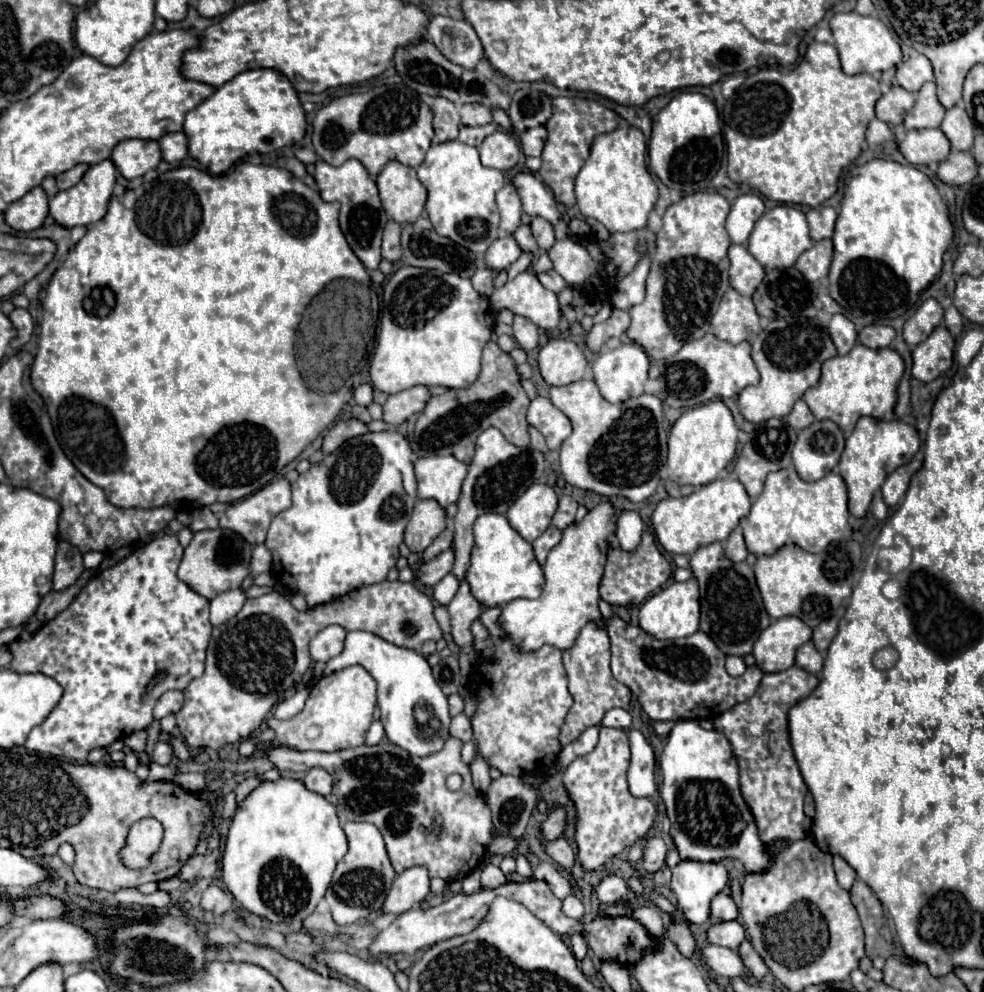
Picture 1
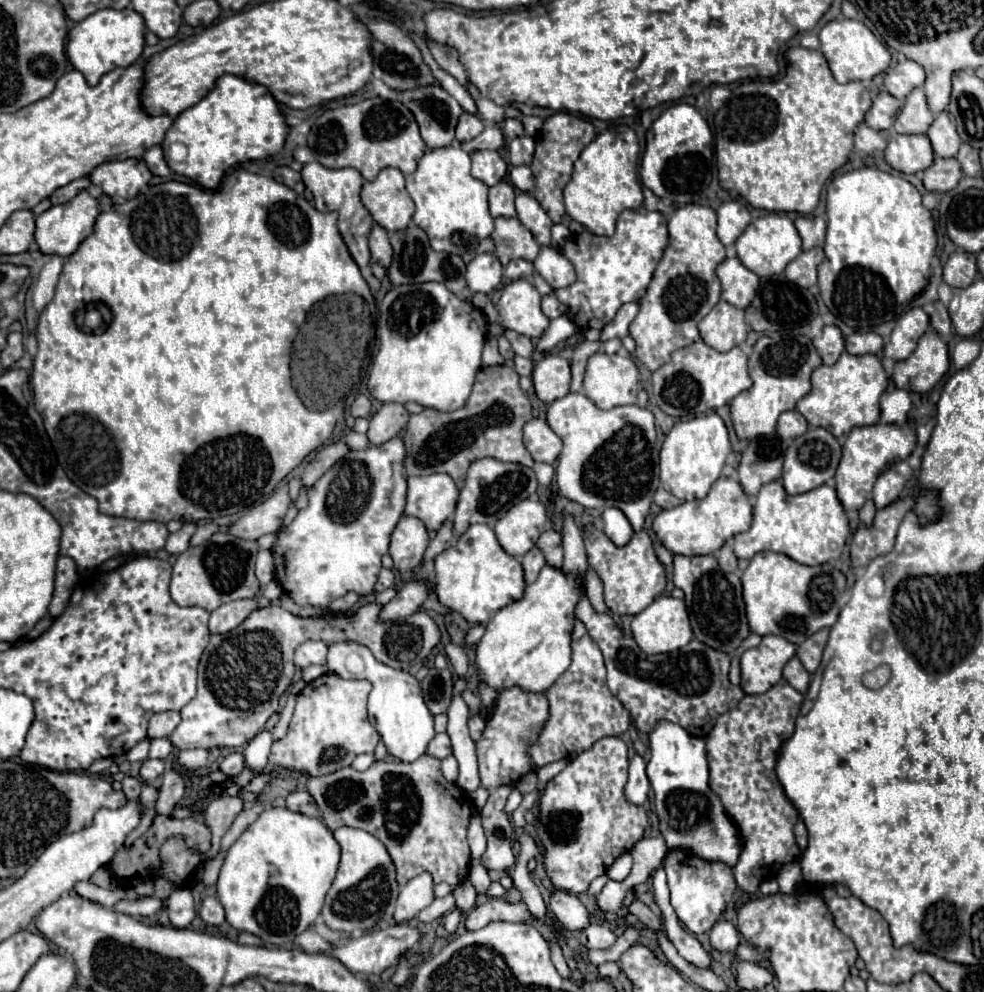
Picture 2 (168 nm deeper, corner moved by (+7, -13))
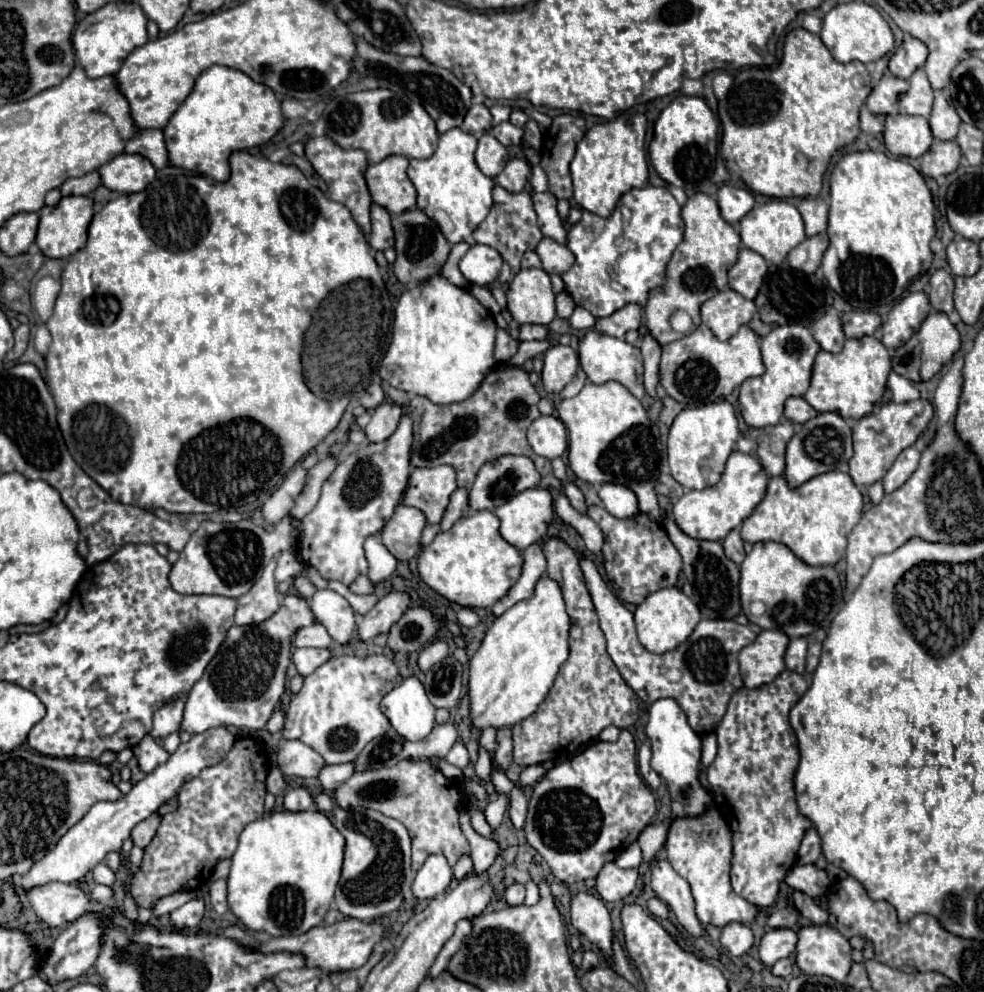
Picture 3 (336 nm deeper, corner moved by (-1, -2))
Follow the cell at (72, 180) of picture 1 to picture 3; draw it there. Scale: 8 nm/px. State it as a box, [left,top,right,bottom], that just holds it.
[60,170,100,196]

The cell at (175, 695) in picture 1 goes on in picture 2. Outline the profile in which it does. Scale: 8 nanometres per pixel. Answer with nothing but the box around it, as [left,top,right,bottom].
[148,711,180,739]

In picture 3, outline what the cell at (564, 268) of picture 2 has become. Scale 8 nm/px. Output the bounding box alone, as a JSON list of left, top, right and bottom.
[536,238,574,274]

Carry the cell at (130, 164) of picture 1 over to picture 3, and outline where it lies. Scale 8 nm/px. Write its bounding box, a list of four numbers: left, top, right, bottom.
[98,154,156,194]

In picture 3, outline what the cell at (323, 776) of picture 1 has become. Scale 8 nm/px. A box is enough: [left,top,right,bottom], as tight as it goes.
[284,786,314,812]

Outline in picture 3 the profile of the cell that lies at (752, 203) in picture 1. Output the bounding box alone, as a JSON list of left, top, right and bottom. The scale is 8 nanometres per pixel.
[718,186,754,226]

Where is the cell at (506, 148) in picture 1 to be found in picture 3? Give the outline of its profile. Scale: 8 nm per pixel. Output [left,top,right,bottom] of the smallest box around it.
[476,134,508,178]

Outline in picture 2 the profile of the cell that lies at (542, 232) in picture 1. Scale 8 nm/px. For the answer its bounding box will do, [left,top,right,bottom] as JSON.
[494,217,540,265]

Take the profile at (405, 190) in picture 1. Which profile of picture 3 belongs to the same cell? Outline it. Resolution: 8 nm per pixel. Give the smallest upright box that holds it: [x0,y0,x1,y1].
[366,156,418,214]

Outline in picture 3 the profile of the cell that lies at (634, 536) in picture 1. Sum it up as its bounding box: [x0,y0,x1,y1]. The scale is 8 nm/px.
[598,484,638,518]

